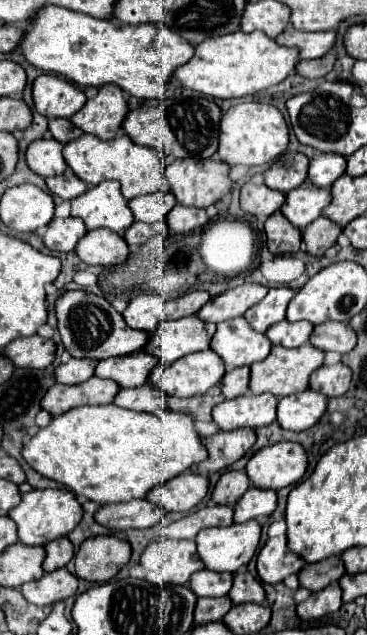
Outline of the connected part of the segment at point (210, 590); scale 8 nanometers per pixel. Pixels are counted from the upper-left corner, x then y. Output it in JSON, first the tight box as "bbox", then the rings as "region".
{"bbox":[190,570,232,596],"region":[[[200,570],[192,574],[190,588],[196,596],[226,596],[232,588],[232,574],[230,572],[210,572]]]}

